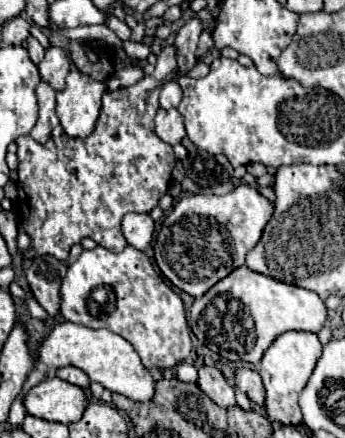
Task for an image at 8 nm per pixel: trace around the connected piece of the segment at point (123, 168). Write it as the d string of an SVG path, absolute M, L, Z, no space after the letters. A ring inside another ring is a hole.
M165 46L157 56L155 72L145 76L141 82L121 88L117 92L107 92L103 96L101 116L95 130L87 138L67 138L67 134L51 136L47 144L35 142L31 136L17 138L17 156L19 156L19 200L21 200L21 222L25 232L31 236L31 250L27 258L51 254L61 262L67 260L73 244L79 244L83 238L93 238L99 246L121 252L127 246L127 240L121 232L121 220L129 212L151 212L159 198L167 192L171 182L171 170L175 168L173 148L163 142L153 128L153 118L159 110L159 90L163 82L171 82L179 76L177 68L177 48Z

